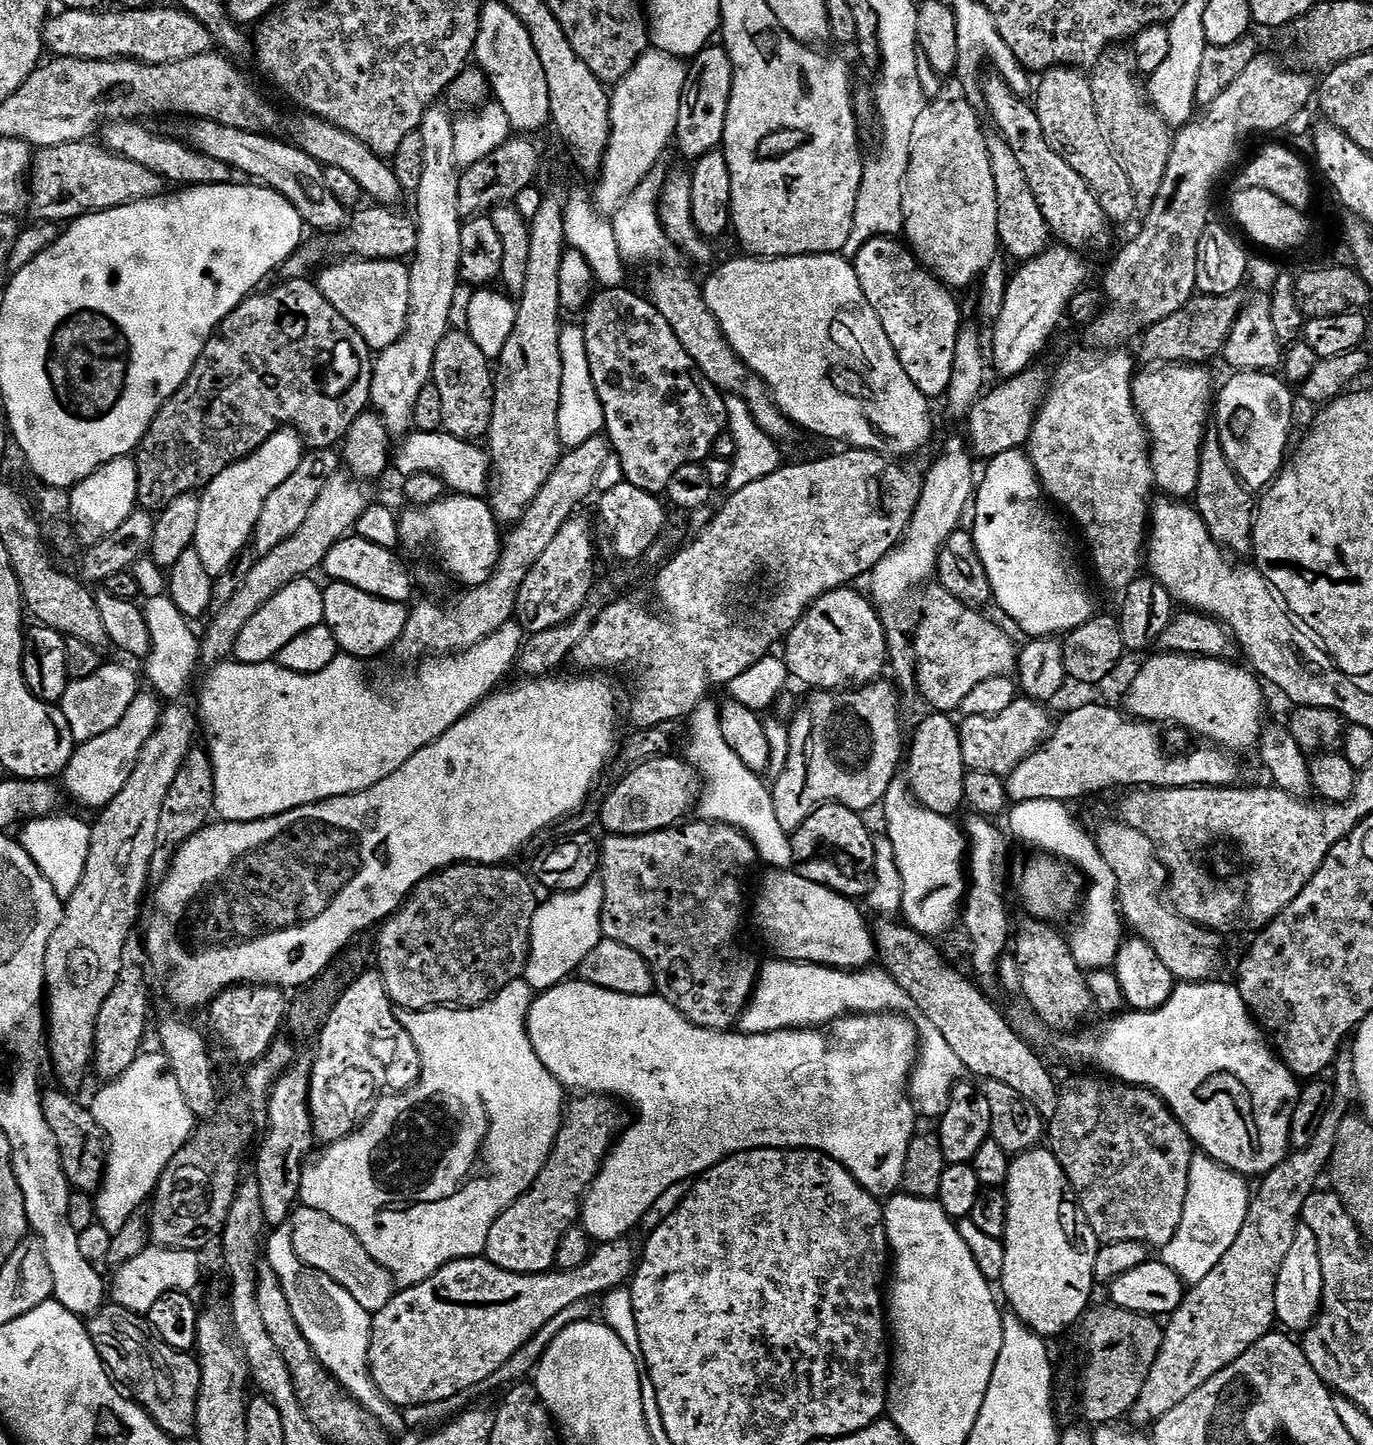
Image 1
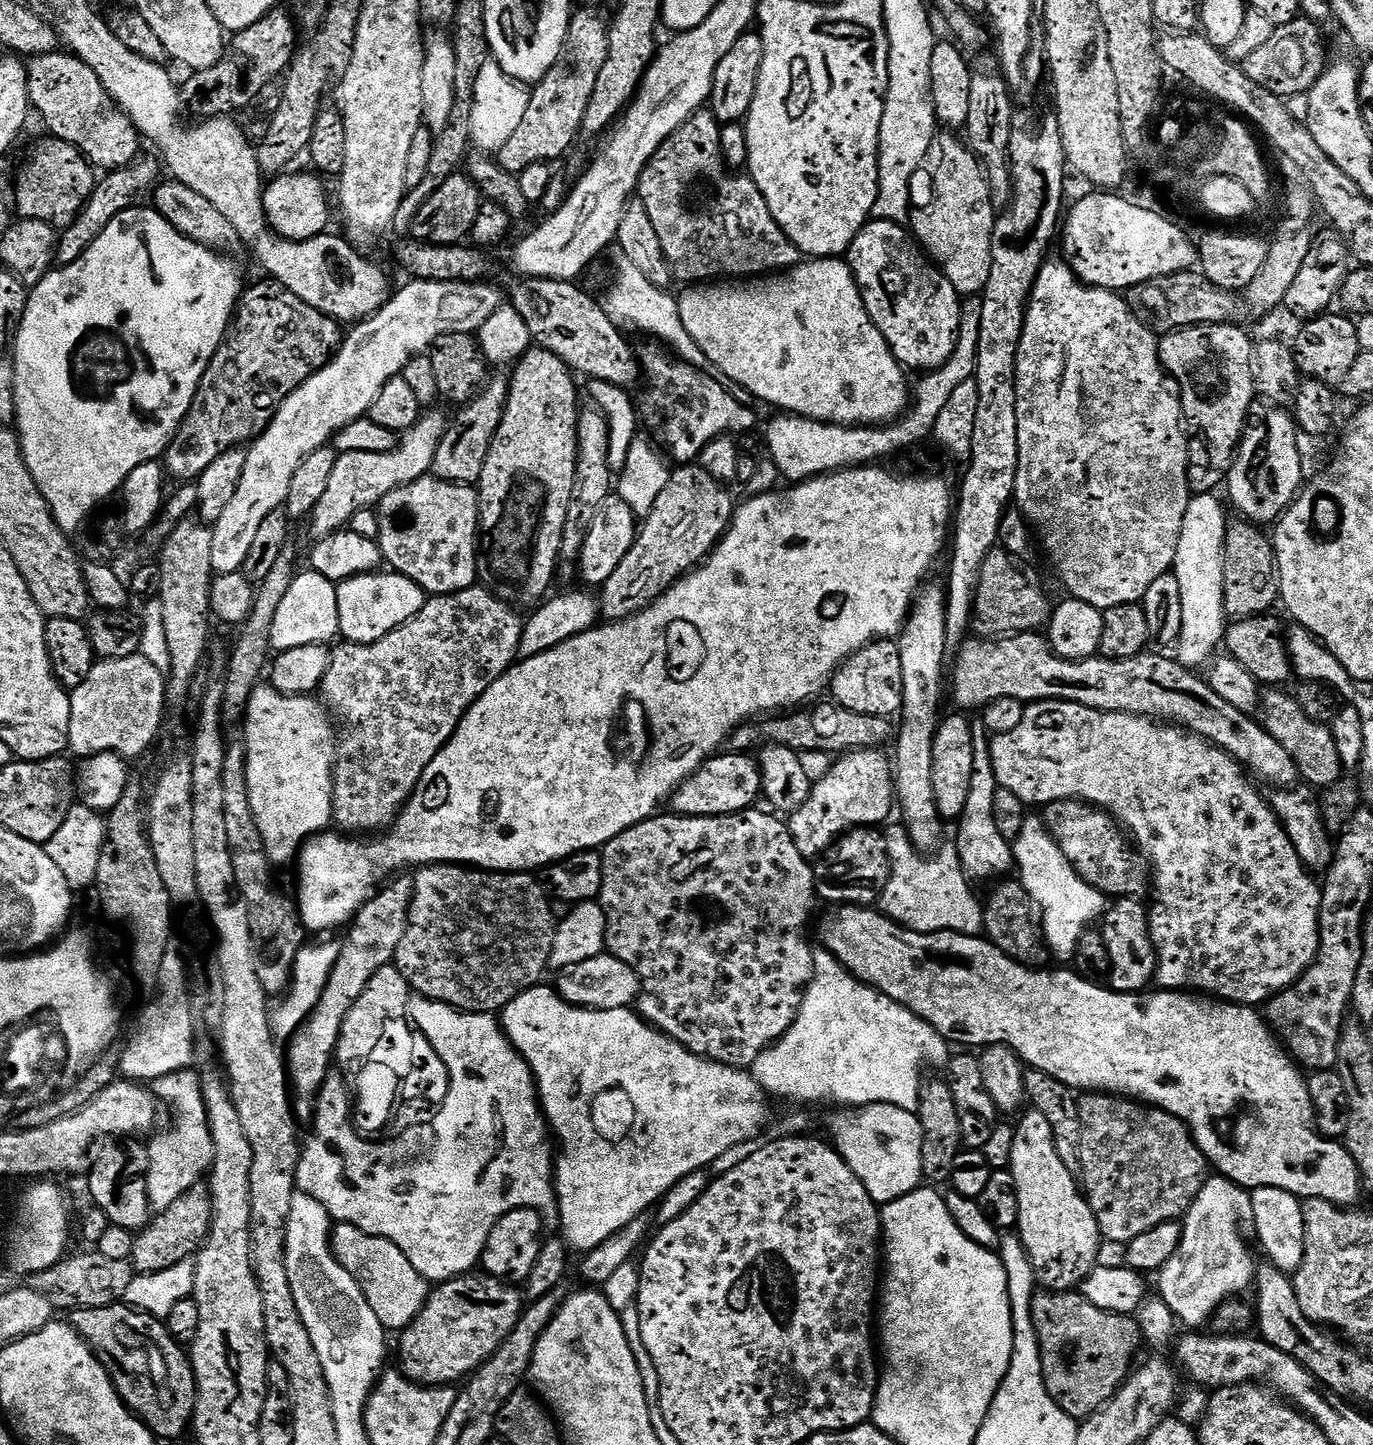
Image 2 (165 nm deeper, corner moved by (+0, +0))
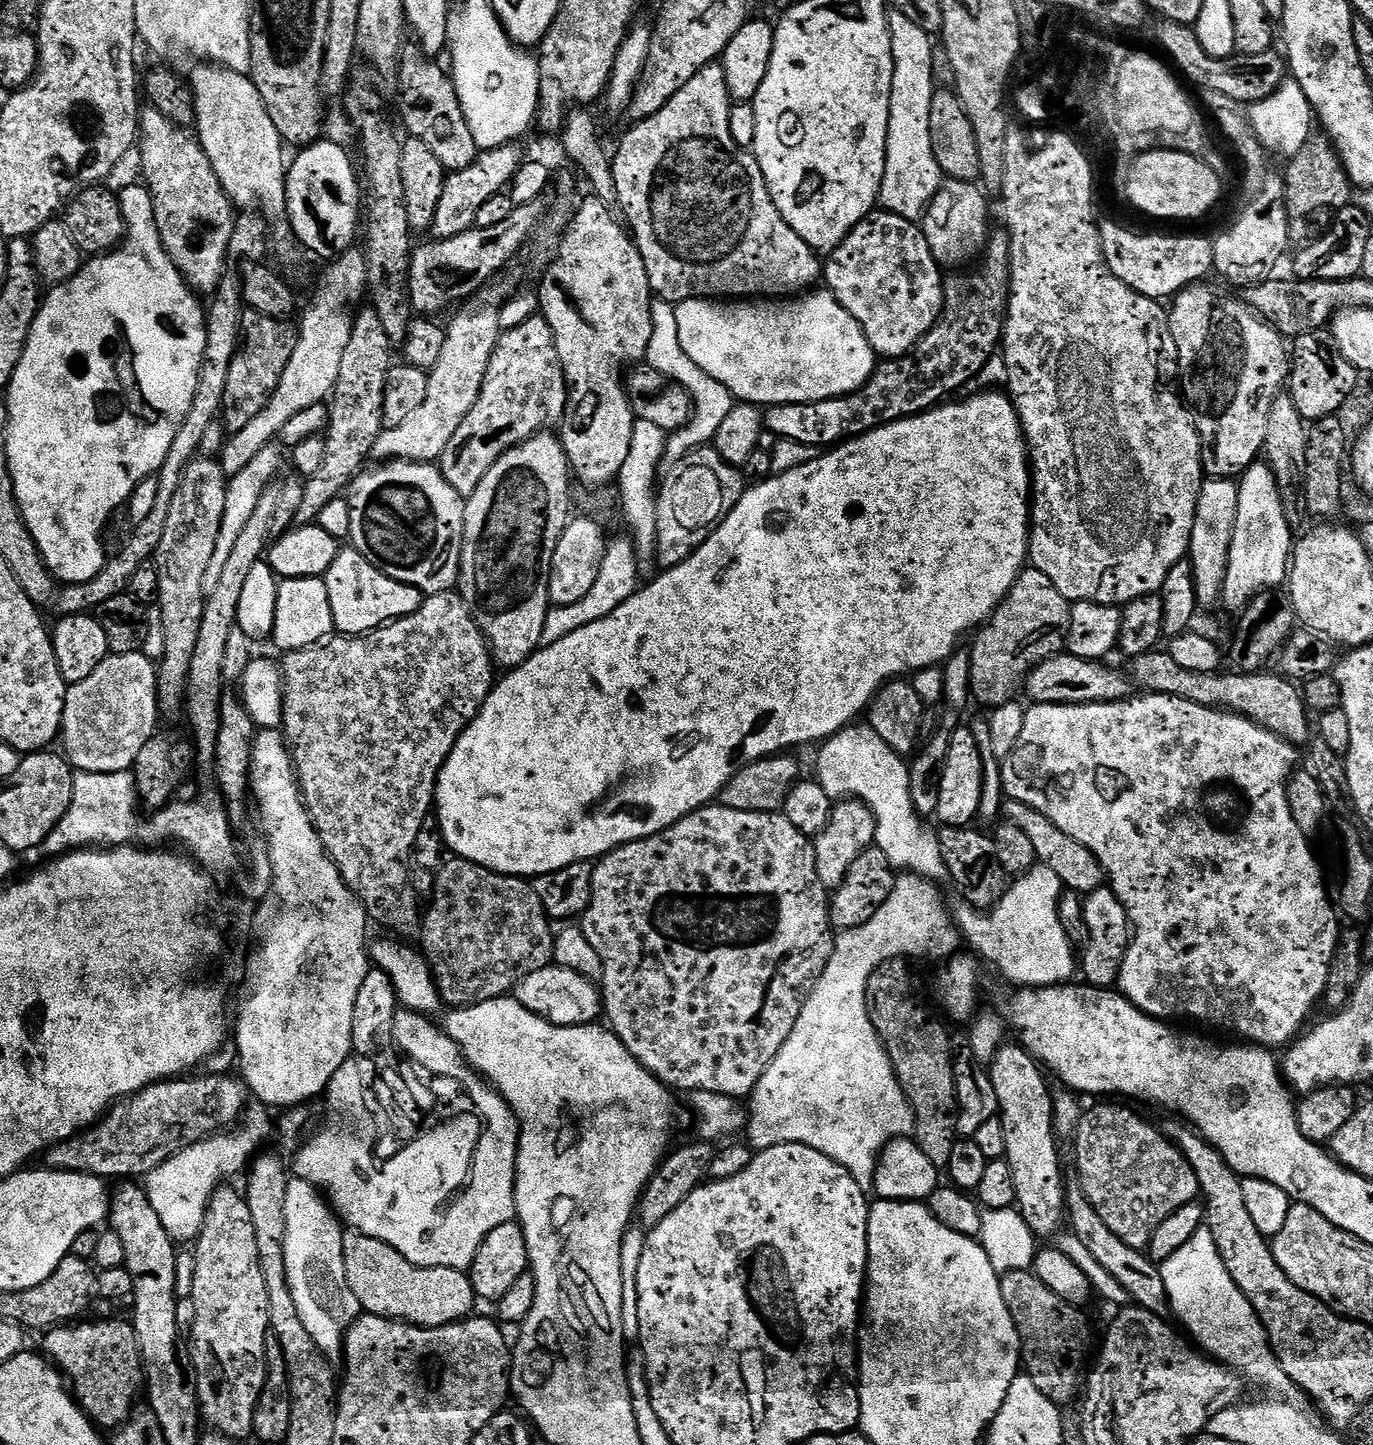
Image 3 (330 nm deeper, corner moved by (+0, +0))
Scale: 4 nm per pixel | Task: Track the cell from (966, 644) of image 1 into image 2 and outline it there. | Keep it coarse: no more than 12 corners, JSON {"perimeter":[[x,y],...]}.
{"perimeter":[[1036,632],[965,639],[957,709],[1065,700],[1171,722],[1288,790],[1259,719],[1176,658],[1062,660]]}

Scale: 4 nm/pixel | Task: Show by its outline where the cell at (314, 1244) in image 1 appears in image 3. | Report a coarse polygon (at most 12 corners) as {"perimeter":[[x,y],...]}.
{"perimeter":[[344,1233],[350,1290],[367,1315],[457,1323],[476,1295],[463,1269],[419,1267]]}

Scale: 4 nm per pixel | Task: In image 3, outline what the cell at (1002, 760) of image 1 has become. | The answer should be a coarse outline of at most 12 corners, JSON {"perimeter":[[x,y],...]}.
{"perimeter":[[1037,704],[1007,799],[1106,873],[1147,1016],[1291,1045],[1341,926],[1297,745]]}

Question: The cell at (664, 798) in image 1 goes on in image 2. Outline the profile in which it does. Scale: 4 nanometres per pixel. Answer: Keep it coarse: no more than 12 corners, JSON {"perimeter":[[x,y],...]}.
{"perimeter":[[716,754],[676,787],[678,816],[729,816],[761,795],[760,765]]}

